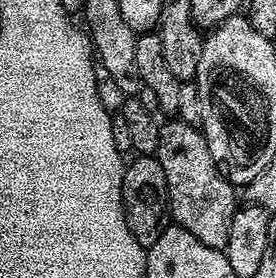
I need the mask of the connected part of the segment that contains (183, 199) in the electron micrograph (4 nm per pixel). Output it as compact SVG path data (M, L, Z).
M166 119L166 122L163 120L158 127L156 156L160 167L164 167L173 224L196 235L200 243L213 249L225 250L236 208L236 189L216 167L201 128L181 119Z

